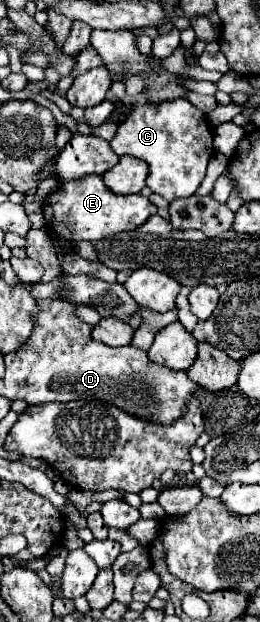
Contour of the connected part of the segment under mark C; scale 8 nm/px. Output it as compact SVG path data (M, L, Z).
M185 98L163 104L145 102L133 106L109 144L117 156L131 154L145 160L149 166L147 186L169 202L179 196L195 194L205 178L209 158L213 156L213 132L209 120Z

